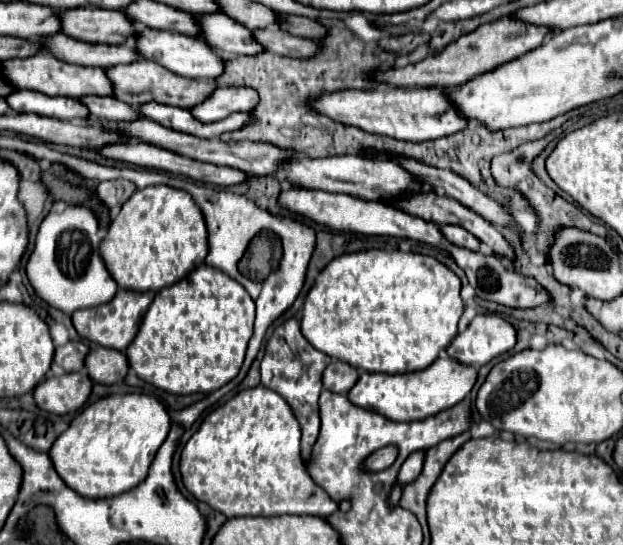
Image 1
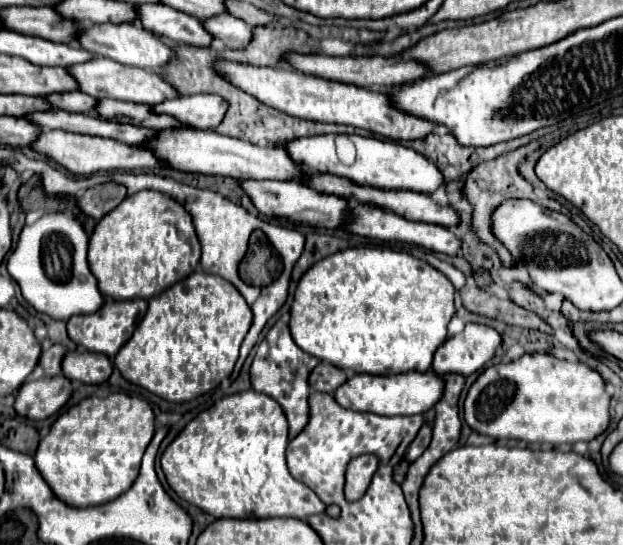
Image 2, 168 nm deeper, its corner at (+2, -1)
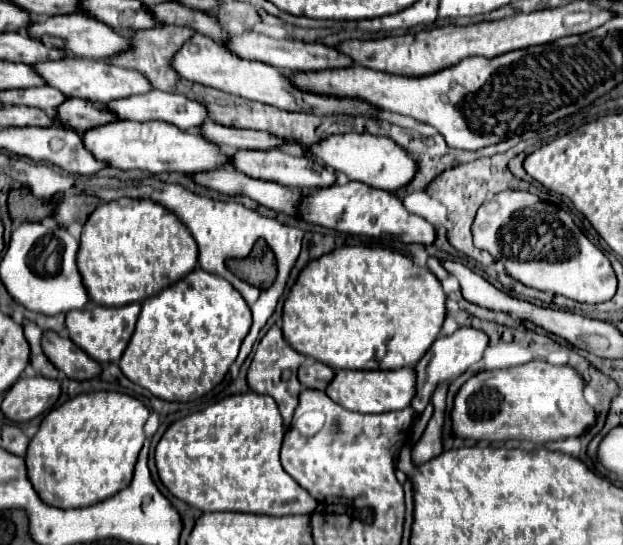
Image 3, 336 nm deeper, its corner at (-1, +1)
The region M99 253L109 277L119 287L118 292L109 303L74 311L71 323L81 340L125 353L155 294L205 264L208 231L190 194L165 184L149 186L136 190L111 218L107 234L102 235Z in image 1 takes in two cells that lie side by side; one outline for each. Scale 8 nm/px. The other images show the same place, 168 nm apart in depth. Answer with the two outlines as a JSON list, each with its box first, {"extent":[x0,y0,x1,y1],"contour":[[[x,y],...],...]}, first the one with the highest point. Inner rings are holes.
[{"extent":[99,185,208,292],"contour":[[[168,185],[136,190],[111,218],[107,234],[102,235],[99,253],[115,284],[127,292],[159,292],[182,280],[202,264],[208,253],[208,231],[202,212],[186,191]]]},{"extent":[71,288,155,353],"contour":[[[118,288],[118,292],[109,303],[74,311],[71,323],[81,340],[86,339],[95,343],[96,346],[116,349],[116,351],[125,353],[126,348],[137,335],[142,319],[150,304],[153,303],[155,294],[155,292],[127,292],[127,289]]]}]

